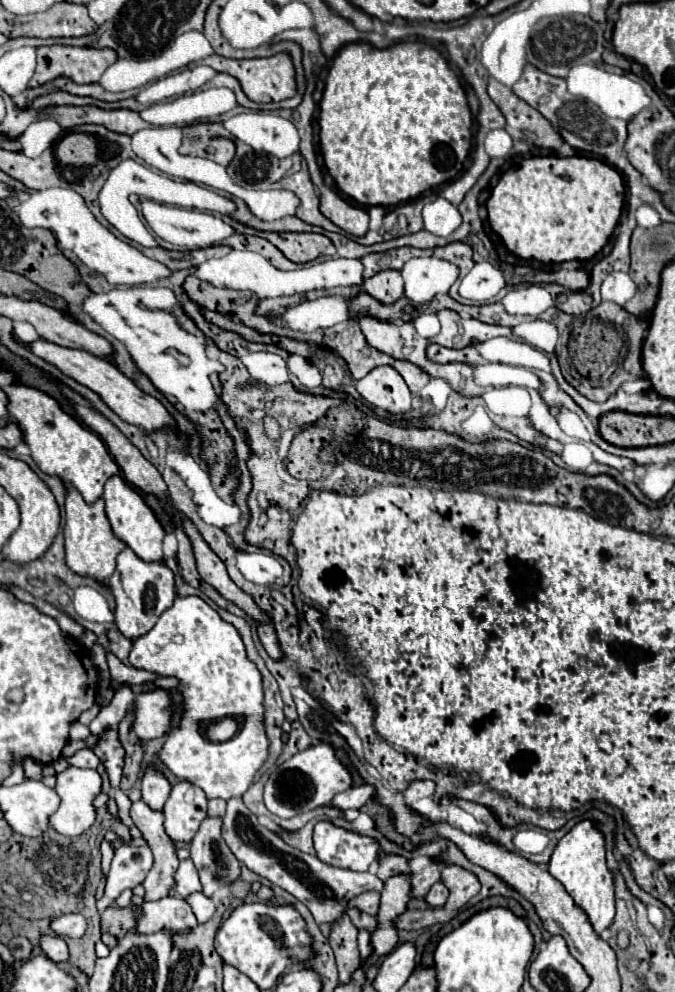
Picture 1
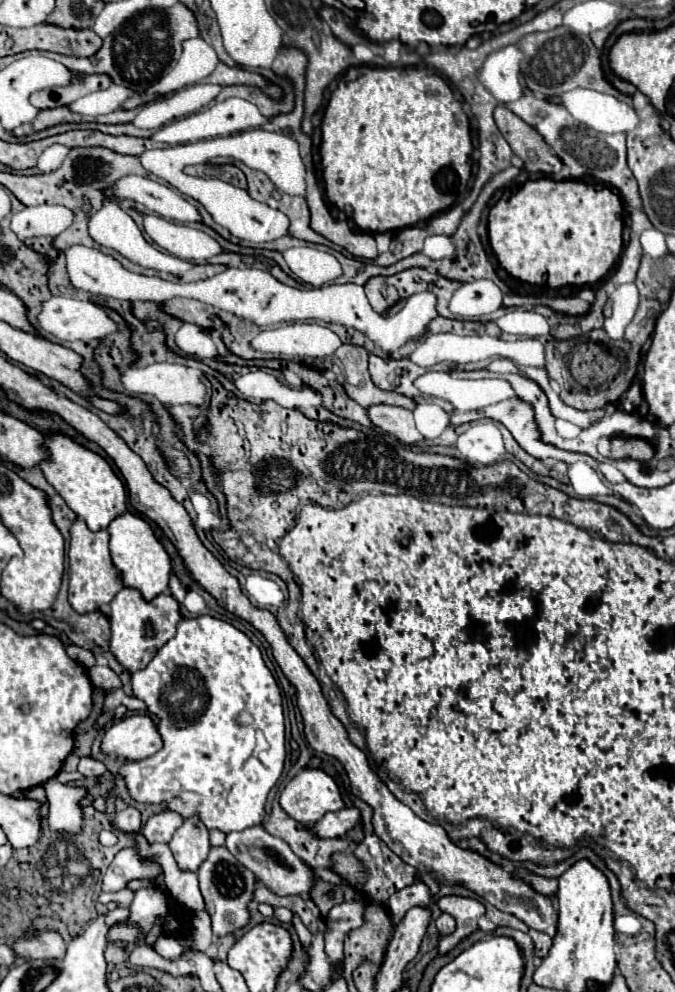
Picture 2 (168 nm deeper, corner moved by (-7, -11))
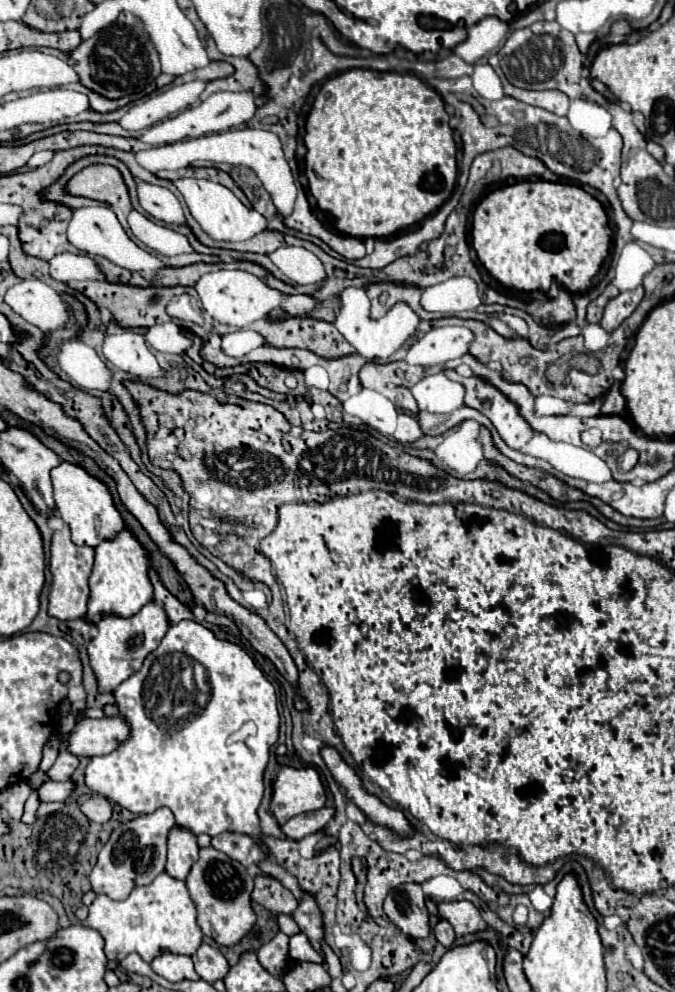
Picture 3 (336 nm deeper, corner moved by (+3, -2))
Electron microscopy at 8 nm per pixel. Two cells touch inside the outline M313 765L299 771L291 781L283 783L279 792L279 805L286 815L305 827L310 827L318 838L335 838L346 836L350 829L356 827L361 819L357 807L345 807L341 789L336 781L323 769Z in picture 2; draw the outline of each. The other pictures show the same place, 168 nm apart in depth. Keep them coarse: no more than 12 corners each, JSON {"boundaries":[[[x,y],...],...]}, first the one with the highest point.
{"boundaries":[[[310,764],[283,783],[283,812],[305,827],[345,807],[333,777]],[[344,807],[310,828],[318,838],[343,837],[359,824],[361,811]]]}

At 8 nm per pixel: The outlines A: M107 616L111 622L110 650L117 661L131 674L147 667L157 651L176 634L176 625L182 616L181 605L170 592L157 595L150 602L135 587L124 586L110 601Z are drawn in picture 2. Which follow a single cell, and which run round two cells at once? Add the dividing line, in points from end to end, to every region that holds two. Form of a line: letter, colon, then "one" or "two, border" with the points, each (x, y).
A: one

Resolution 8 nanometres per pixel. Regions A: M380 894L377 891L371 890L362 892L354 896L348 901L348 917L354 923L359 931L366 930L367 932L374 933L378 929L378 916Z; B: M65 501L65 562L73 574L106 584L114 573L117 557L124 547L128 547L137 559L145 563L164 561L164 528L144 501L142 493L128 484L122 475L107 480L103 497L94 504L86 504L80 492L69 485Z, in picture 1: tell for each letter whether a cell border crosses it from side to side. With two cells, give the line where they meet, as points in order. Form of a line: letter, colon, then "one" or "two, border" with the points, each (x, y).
A: two, border (348, 909), (355, 907), (360, 911), (376, 915)
B: two, border (103, 497), (104, 511), (111, 531), (125, 546)

